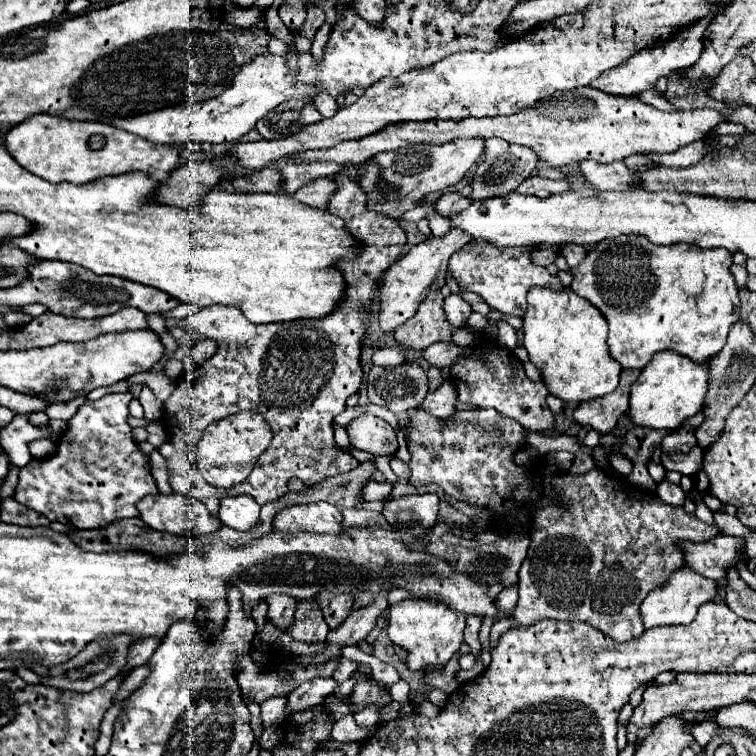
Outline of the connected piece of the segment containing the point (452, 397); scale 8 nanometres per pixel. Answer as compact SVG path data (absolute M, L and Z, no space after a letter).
M451 380L439 384L439 388L431 392L423 402L423 410L437 418L451 416L455 412L455 406L457 406L457 388L455 384L451 384Z

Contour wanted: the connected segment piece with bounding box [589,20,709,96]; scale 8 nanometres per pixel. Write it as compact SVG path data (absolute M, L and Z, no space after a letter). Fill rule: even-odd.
M703 20L703 24L695 24L695 28L687 28L687 32L679 32L679 36L675 36L675 40L663 44L663 48L655 48L655 52L637 52L635 56L631 56L627 62L623 62L619 68L613 68L611 72L603 72L603 76L591 80L591 88L607 92L607 94L633 94L639 96L643 92L647 92L649 88L653 88L657 84L657 80L661 76L669 76L675 70L683 70L687 68L687 64L695 64L695 60L699 58L699 48L703 46L701 34L705 30L709 20Z

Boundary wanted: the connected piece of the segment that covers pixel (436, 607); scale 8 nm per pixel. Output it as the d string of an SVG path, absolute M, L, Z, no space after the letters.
M401 600L391 606L387 634L389 640L407 650L407 668L413 672L425 670L427 666L443 666L459 650L463 642L465 616L461 612L451 612L445 604L435 604L427 600Z

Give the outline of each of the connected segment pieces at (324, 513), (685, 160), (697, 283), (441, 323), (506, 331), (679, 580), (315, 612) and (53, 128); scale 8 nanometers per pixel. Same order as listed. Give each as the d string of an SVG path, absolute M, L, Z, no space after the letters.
M327 502L295 504L275 514L273 528L277 530L299 528L315 534L335 534L335 532L341 532L341 512L339 508Z
M705 142L701 144L689 144L687 148L679 148L679 152L671 152L671 156L649 156L651 160L663 164L663 166L691 166L691 164L697 164L703 156L707 154L707 148L705 148Z
M619 236L591 246L585 260L571 268L573 282L569 288L605 316L609 324L609 354L623 370L645 368L653 354L661 350L673 350L703 364L725 346L729 328L739 320L739 288L729 272L731 260L733 256L723 252L723 248L703 250L691 244L657 246L641 236Z
M431 290L419 304L417 314L395 330L395 340L403 348L425 350L435 342L447 342L453 330L455 328L447 324L447 318L443 316L443 294Z
M497 322L497 328L499 328L499 336L497 336L499 344L507 346L507 350L513 352L515 346L517 346L517 334L515 334L515 328L509 326L507 322Z
M679 568L669 576L665 584L649 592L649 596L641 604L641 614L645 628L651 626L669 626L669 624L691 624L691 620L697 614L697 608L705 602L713 602L717 596L717 582L711 578L705 578L701 574L695 574L691 568Z
M299 604L295 612L295 628L289 632L299 642L323 642L327 636L327 624L319 612L319 606L311 608L311 604Z
M37 114L13 126L5 134L5 148L25 170L55 184L89 184L105 176L121 176L129 172L171 172L179 164L179 150L175 146L153 144L109 124L71 122L51 114Z

